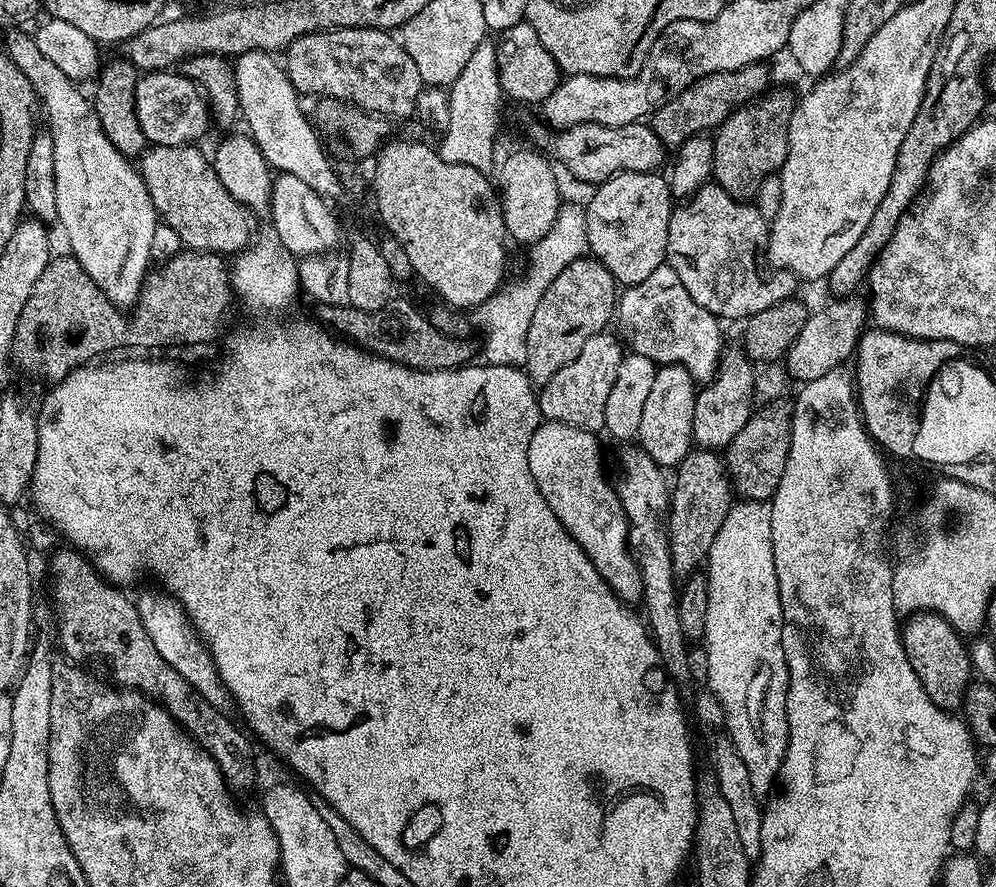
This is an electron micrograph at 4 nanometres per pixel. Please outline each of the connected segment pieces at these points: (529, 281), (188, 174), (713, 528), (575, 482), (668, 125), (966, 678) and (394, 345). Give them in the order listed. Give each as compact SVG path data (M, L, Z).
M567 202L559 208L557 218L548 234L529 249L530 262L524 276L512 284L505 283L500 291L491 295L486 302L467 311L469 322L478 328L484 328L482 358L485 363L512 367L521 367L524 364L526 334L529 333L530 321L534 318L535 307L542 300L542 294L570 262L581 259L587 251L585 216L581 205Z
M179 144L177 148L149 147L139 157L138 171L149 191L157 217L174 228L185 249L235 254L249 247L249 213L222 186L213 172L211 159L207 155L204 157L196 146Z
M696 448L689 452L680 467L675 469L674 483L670 488L670 509L666 517L670 558L677 577L692 576L707 561L710 546L714 546L714 538L718 538L718 530L722 530L722 524L726 522L726 516L730 514L733 503L734 489L728 478L723 455L719 451L707 448Z
M545 419L538 430L534 430L534 438L530 438L530 474L534 474L534 482L542 498L546 498L546 506L554 510L554 518L558 518L558 522L566 526L566 530L582 546L582 550L586 550L598 574L602 574L602 578L616 591L616 595L625 602L639 601L644 595L644 582L628 542L628 516L620 501L619 491L604 473L604 460L600 457L600 444L596 439L598 436L595 432L563 424L560 420Z
M763 63L747 64L733 72L715 72L696 80L682 94L656 109L650 117L650 127L665 146L678 146L689 136L711 133L736 108L759 97L769 87L769 69Z
M917 612L907 617L902 628L904 649L926 690L930 702L945 710L956 710L964 703L968 685L973 683L974 673L969 656L969 645L953 624L936 612Z
M392 298L373 312L363 312L349 306L324 306L319 311L318 320L321 325L335 330L365 352L385 356L408 368L421 368L430 374L443 368L463 368L473 359L472 348L466 341L455 340L454 337L439 332L422 313L412 309L408 300Z

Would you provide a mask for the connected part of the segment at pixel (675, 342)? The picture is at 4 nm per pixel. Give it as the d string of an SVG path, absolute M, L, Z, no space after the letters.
M661 266L650 278L642 278L642 282L625 287L621 292L624 293L618 296L619 331L631 351L650 358L657 366L680 364L690 370L698 382L707 382L716 375L726 347L726 341L720 337L721 321L690 298L672 268Z

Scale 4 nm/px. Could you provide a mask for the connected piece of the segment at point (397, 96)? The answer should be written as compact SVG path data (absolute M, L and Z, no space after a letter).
M331 28L325 32L314 32L294 38L282 52L282 67L297 93L319 98L339 100L353 108L360 108L377 116L411 117L416 108L416 99L425 83L410 55L402 46L393 42L391 35L382 28Z

